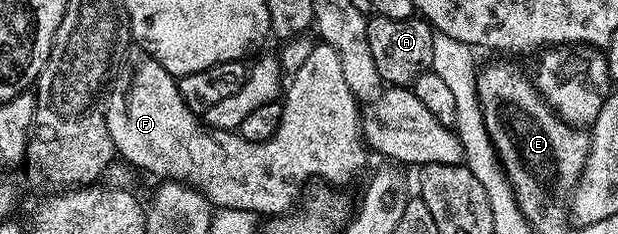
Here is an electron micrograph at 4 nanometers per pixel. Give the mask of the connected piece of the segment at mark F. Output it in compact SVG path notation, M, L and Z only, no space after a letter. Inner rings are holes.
M325 42L316 44L313 51L310 52L310 56L303 61L302 68L293 73L290 80L292 80L292 87L289 90L287 87L286 93L282 98L282 124L278 124L278 132L274 132L274 136L265 142L251 142L241 136L239 132L206 128L205 123L198 117L197 111L191 110L186 104L186 100L180 91L180 83L174 75L166 72L166 68L162 68L162 64L158 60L151 58L145 50L132 48L132 51L128 54L128 59L120 66L120 75L117 76L116 83L114 83L115 78L111 83L111 86L113 85L112 107L109 105L104 112L106 128L110 132L110 140L114 140L114 148L121 159L124 157L130 165L137 166L138 169L145 170L148 174L157 174L157 179L187 182L188 185L195 186L196 189L201 190L207 196L213 207L220 210L249 210L249 212L257 216L287 214L297 205L298 199L301 197L300 189L303 188L304 182L310 181L311 178L320 178L316 180L323 180L333 187L340 188L343 182L348 182L351 178L356 178L363 172L364 165L367 164L368 157L370 157L370 151L364 140L361 103L354 96L354 92L350 92L350 84L346 84L346 75L342 72L342 59L330 44Z

